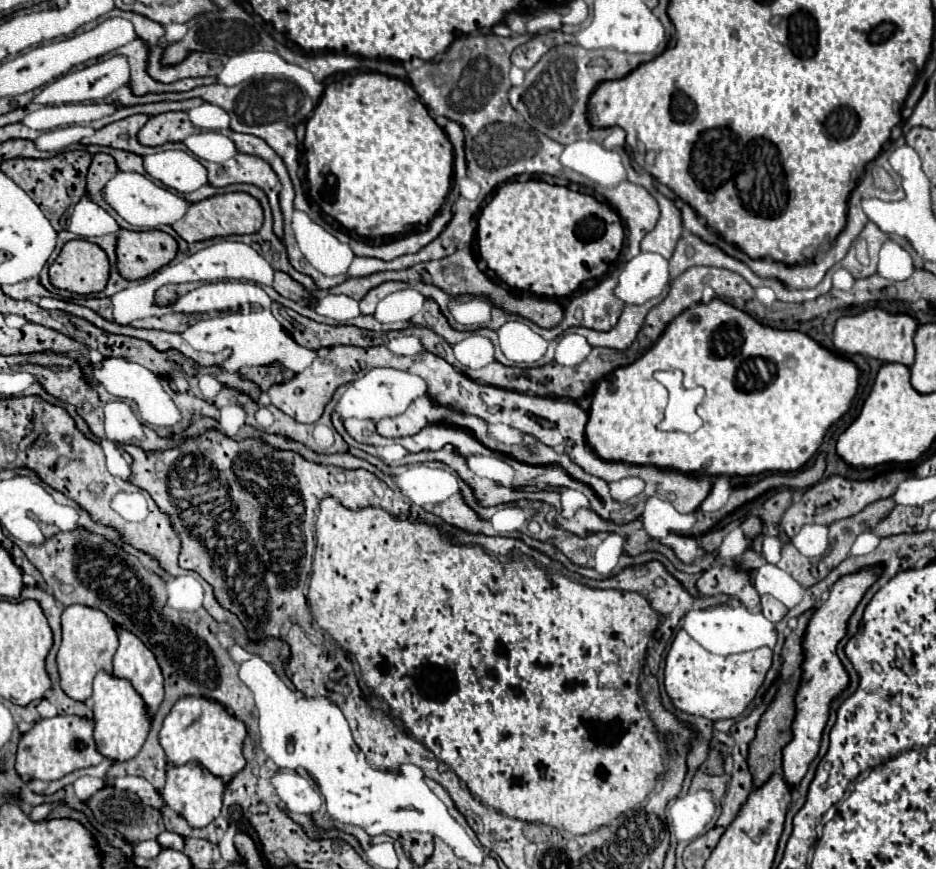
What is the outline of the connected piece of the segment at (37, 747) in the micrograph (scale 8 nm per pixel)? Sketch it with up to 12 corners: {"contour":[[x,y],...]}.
{"contour":[[54,716],[20,738],[16,772],[60,780],[102,762],[94,722]]}

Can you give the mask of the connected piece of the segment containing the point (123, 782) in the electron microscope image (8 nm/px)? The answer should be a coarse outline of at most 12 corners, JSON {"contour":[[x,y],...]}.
{"contour":[[136,776],[112,778],[118,790],[132,790],[144,804],[160,810],[160,792],[148,780]]}

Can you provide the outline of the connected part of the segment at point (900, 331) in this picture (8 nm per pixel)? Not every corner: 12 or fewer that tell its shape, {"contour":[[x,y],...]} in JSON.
{"contour":[[882,308],[838,318],[834,346],[914,362],[918,320]]}

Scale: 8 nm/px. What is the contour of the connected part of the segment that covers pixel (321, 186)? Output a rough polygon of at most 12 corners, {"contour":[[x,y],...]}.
{"contour":[[404,80],[326,86],[312,200],[370,238],[438,214],[454,148]]}

